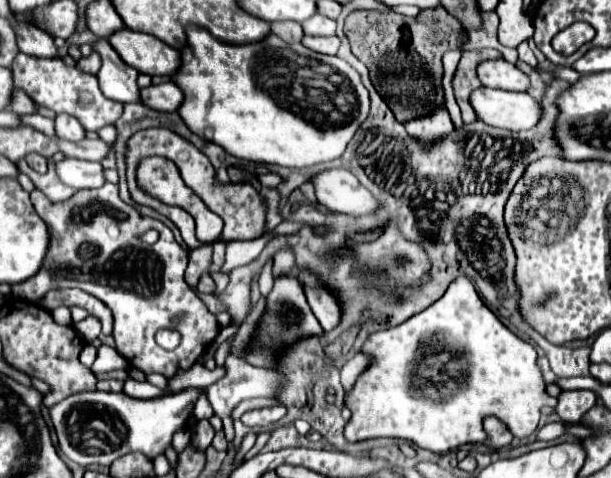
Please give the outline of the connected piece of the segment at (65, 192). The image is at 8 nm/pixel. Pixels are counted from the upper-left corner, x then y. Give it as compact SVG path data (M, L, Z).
M52 159L48 161L48 173L44 173L44 175L40 175L40 173L36 173L36 175L28 175L32 181L34 181L34 185L50 199L50 201L66 201L66 199L70 199L74 193L76 193L76 189L70 189L70 187L66 187L66 185L62 185L60 183L60 179L56 177L56 171L54 171L54 163L52 163Z

